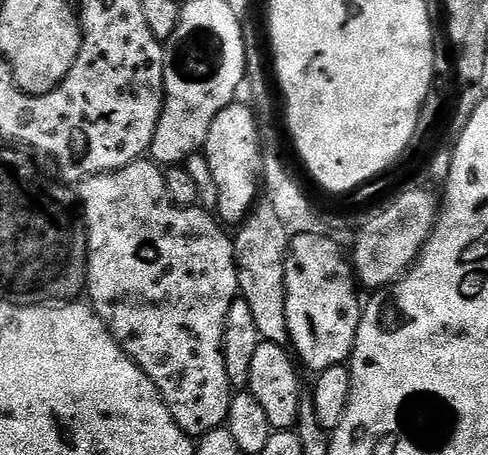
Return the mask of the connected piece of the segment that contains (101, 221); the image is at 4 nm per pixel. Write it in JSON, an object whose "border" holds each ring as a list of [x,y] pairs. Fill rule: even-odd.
{"border":[[[141,159],[130,163],[126,167],[116,169],[112,173],[99,173],[88,178],[79,186],[80,201],[84,204],[84,217],[82,224],[88,235],[88,284],[86,297],[96,314],[102,319],[110,335],[122,347],[126,356],[146,374],[158,387],[170,415],[182,427],[182,431],[193,439],[206,435],[206,431],[221,428],[227,422],[230,403],[234,390],[230,379],[226,375],[224,362],[224,324],[230,307],[240,292],[240,276],[236,270],[236,247],[231,236],[228,237],[225,226],[209,210],[203,207],[185,207],[175,205],[170,199],[165,170],[152,159]]]}

